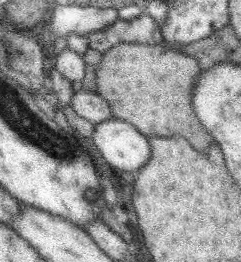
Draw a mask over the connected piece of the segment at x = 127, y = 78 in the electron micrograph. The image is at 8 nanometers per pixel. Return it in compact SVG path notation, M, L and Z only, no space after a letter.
M119 43L109 52L103 53L103 56L100 66L96 69L95 93L109 103L113 118L131 123L146 136L171 137L181 133L201 153L209 151L213 137L207 133L207 128L199 121L192 107L193 87L203 71L198 63L200 56L184 55L182 51L179 52L164 43L156 45Z

